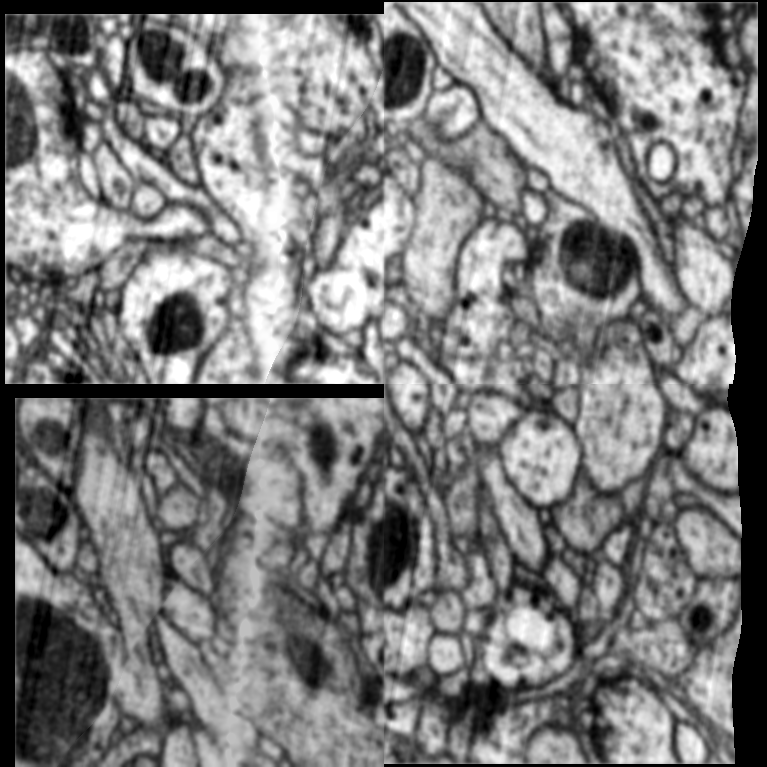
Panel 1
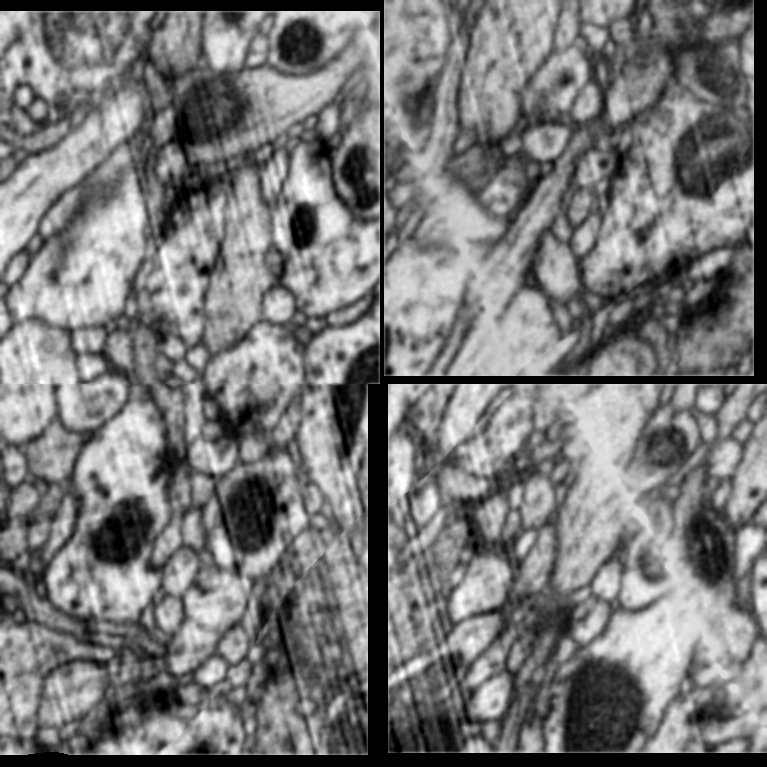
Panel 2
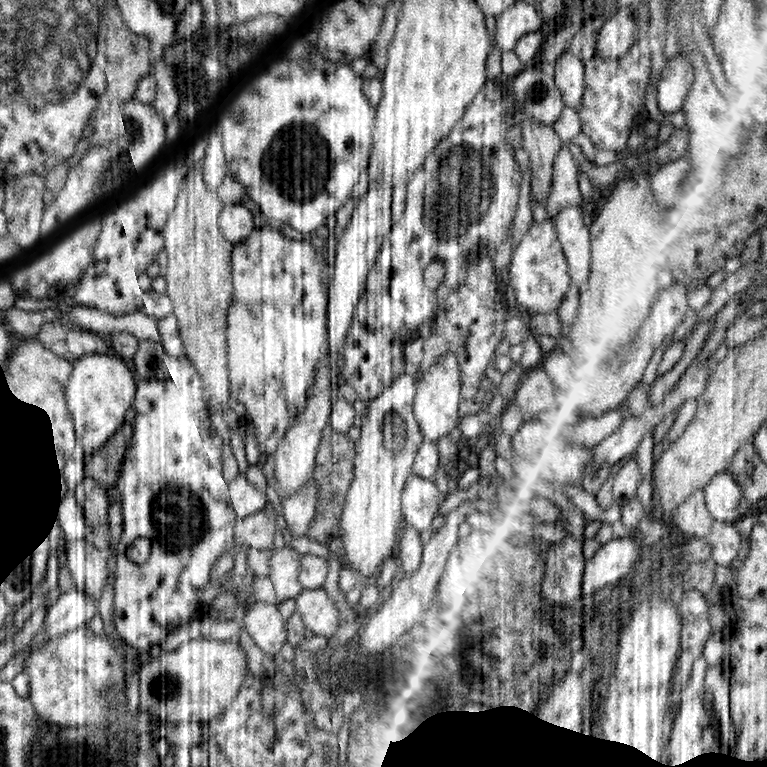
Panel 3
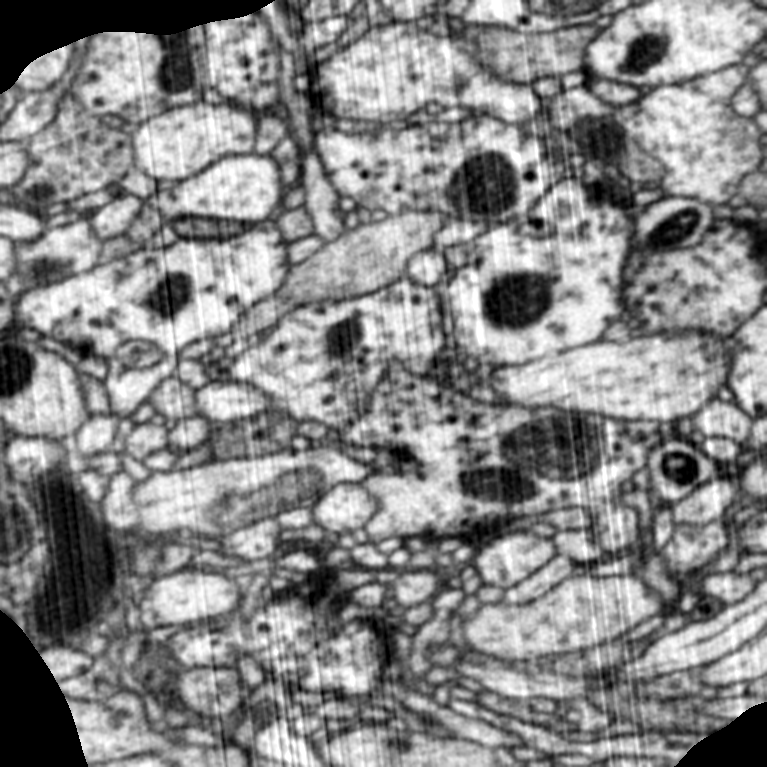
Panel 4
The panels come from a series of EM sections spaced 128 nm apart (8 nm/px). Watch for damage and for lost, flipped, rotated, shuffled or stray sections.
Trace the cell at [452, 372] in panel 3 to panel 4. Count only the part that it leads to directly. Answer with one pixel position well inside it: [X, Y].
[348, 508]

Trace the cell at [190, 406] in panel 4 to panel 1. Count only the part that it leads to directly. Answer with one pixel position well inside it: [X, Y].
[446, 617]

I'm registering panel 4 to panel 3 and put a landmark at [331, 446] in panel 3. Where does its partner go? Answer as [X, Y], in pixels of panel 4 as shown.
[277, 428]

